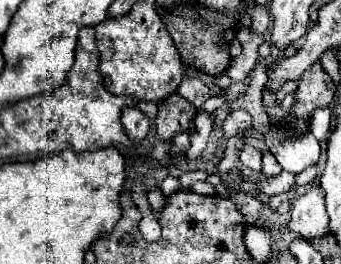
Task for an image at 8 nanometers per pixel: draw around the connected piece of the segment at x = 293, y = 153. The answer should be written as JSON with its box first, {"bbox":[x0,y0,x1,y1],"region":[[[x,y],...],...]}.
{"bbox":[266,129,321,174],"region":[[[270,129],[266,133],[266,145],[280,167],[294,174],[316,165],[321,153],[321,147],[310,131],[304,133],[304,137],[284,137],[280,129]]]}

